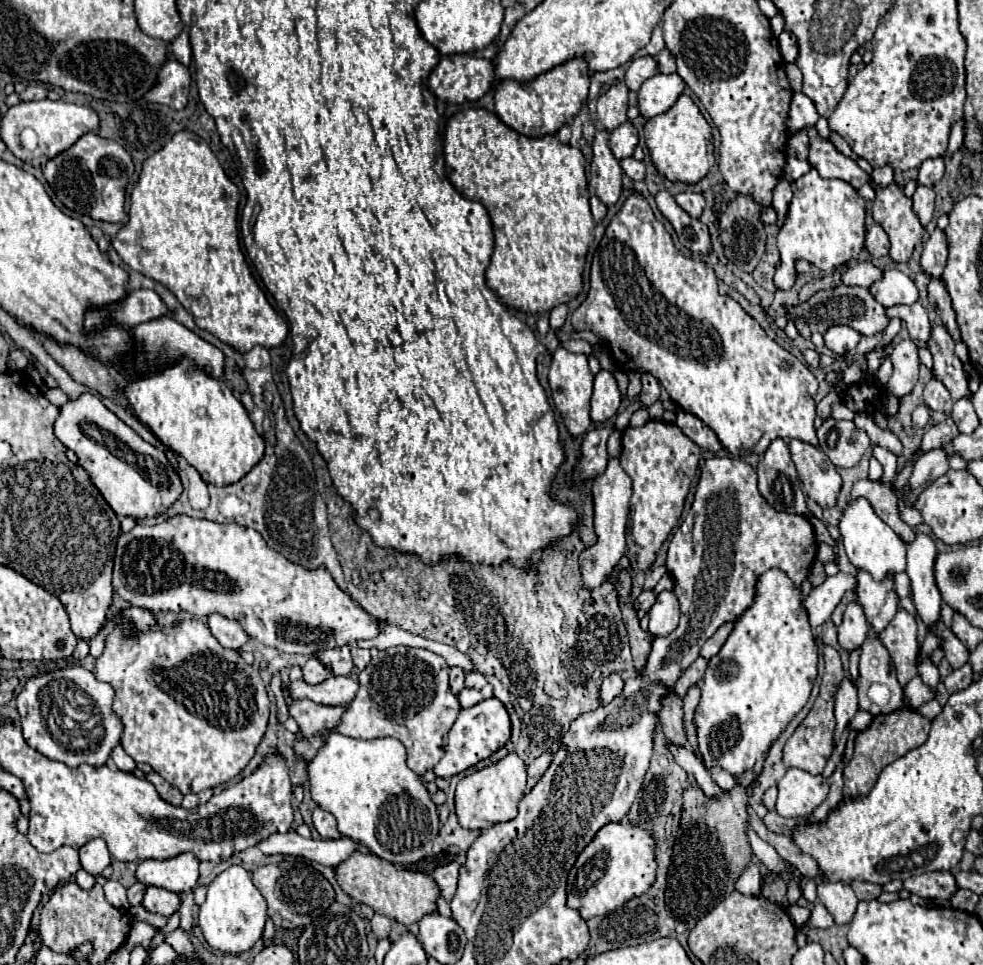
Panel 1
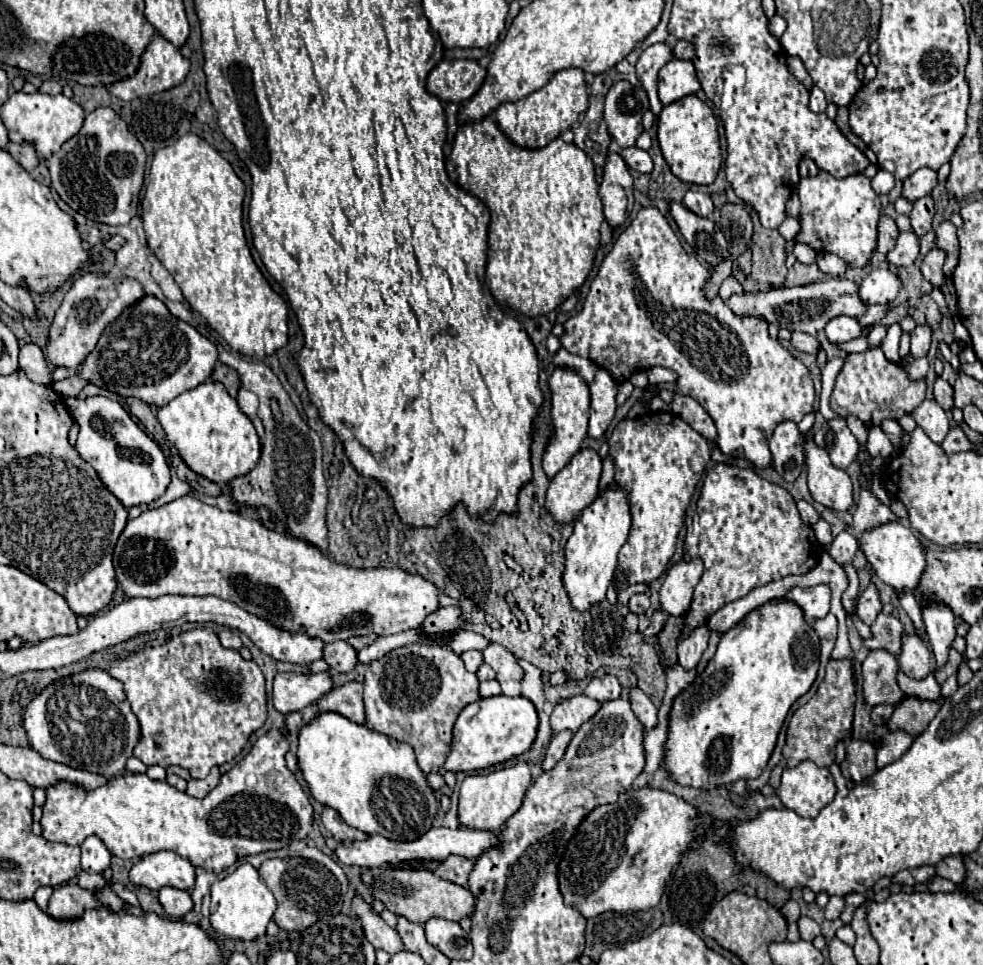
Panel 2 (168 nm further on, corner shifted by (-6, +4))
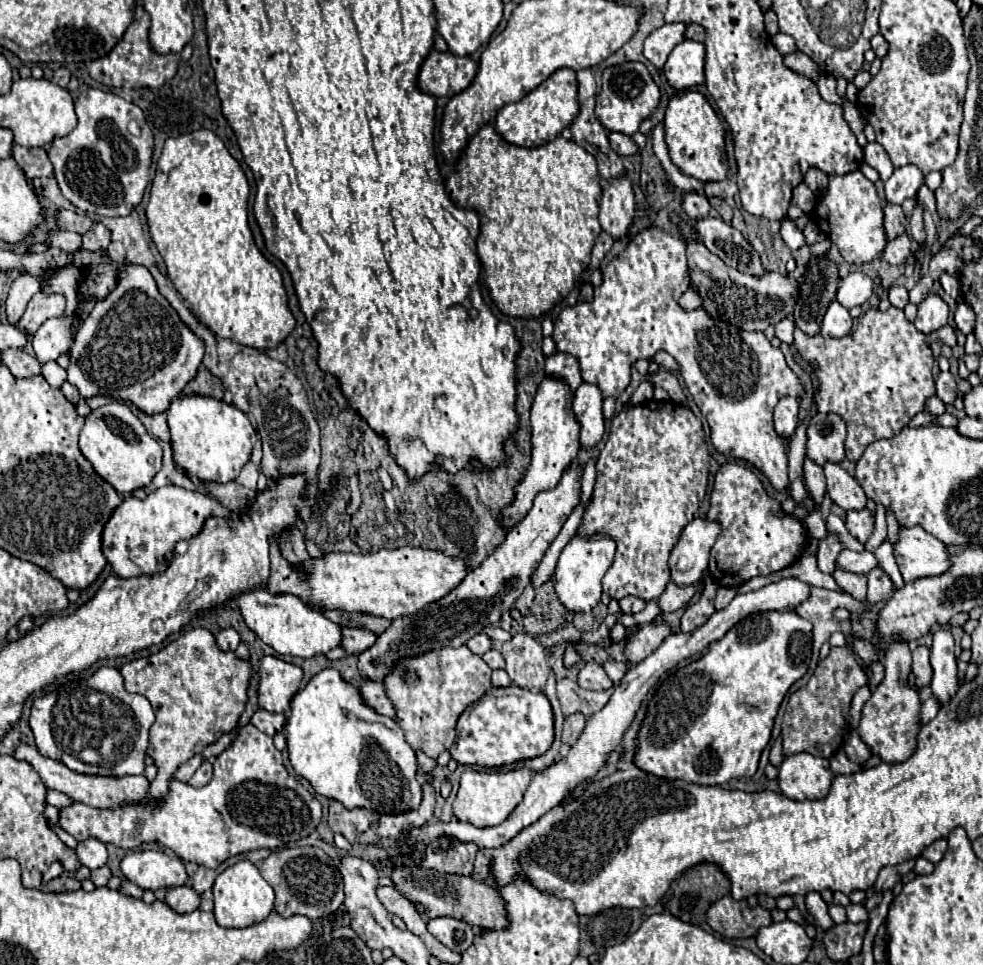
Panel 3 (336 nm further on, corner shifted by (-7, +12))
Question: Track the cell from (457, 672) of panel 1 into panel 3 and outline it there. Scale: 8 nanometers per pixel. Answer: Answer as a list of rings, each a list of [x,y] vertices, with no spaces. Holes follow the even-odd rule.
[[[476,634],[476,638],[470,638],[468,640],[468,648],[474,652],[474,654],[486,654],[490,648],[492,648],[492,640],[488,638],[488,634]]]

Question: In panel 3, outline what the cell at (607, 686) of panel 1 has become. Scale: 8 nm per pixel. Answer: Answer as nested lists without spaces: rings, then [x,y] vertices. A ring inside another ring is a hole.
[[[588,662],[578,672],[578,684],[588,690],[606,690],[612,688],[612,680],[604,672],[604,668],[596,662]]]

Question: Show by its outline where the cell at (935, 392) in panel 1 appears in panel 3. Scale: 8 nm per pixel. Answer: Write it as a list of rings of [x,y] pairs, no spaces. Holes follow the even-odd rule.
[[[940,372],[936,380],[936,396],[944,404],[952,404],[956,400],[956,380],[950,372]]]

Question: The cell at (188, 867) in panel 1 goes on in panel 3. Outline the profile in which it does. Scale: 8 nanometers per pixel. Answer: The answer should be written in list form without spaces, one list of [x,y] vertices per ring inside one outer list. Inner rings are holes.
[[[160,850],[128,852],[120,862],[122,874],[142,890],[158,890],[182,886],[186,870],[178,856]]]

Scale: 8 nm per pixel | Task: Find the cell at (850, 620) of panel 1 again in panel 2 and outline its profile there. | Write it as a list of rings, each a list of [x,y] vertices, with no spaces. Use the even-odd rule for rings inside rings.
[[[869,586],[861,596],[859,596],[859,602],[857,602],[857,616],[867,624],[871,626],[877,618],[877,614],[881,612],[881,602],[879,602],[879,594],[875,590],[875,586]]]

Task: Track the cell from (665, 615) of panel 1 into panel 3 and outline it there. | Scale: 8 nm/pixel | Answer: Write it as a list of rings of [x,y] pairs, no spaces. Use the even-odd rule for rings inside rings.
[[[698,516],[684,526],[668,562],[672,570],[672,582],[676,586],[688,586],[708,574],[710,550],[718,534],[720,522],[712,522],[708,516]]]

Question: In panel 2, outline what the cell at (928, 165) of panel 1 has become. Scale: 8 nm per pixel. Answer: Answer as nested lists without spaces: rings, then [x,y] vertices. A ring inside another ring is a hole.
[[[917,170],[915,174],[911,174],[905,182],[903,182],[903,196],[911,202],[915,202],[917,198],[923,198],[927,194],[931,194],[931,190],[937,186],[937,172],[935,170]]]

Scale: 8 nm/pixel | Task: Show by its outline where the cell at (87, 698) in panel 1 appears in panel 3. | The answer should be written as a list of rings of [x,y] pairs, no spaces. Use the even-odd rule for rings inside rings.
[[[102,666],[86,680],[68,682],[54,694],[36,698],[30,714],[30,728],[42,756],[58,760],[78,774],[96,776],[144,774],[148,730],[152,724],[154,710],[150,702],[140,694],[126,692],[122,674],[110,666]],[[74,718],[78,724],[74,724]],[[86,746],[98,750],[98,764],[78,760],[78,752]]]

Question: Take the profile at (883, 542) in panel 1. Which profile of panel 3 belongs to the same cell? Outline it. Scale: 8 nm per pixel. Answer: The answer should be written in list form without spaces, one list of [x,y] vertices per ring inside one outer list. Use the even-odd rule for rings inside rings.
[[[922,526],[902,528],[894,554],[904,582],[940,576],[952,566],[946,544],[928,534]]]

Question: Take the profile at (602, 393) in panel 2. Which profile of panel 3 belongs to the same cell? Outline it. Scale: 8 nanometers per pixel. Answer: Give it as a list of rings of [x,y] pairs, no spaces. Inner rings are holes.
[[[580,384],[572,396],[572,410],[580,422],[580,448],[594,448],[604,436],[602,394],[598,386]]]

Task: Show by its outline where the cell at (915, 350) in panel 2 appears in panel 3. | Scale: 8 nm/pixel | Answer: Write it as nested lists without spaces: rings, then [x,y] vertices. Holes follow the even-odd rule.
[[[928,294],[928,298],[924,298],[924,302],[918,306],[918,316],[914,320],[914,326],[920,332],[930,334],[948,322],[948,314],[950,314],[948,304],[938,294]]]

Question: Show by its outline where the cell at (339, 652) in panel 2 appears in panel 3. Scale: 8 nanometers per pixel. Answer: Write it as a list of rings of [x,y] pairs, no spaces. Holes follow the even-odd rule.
[[[344,628],[342,646],[348,654],[360,654],[376,642],[376,634],[366,628]]]

